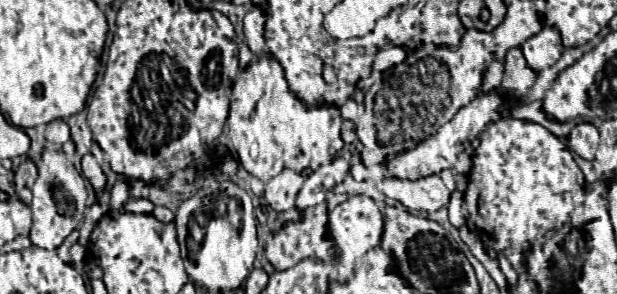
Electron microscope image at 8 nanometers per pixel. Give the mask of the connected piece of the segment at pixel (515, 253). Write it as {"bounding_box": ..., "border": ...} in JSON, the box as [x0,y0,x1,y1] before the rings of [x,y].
{"bounding_box":[463,115,585,259],"border":[[[507,115],[493,121],[481,133],[481,143],[471,157],[463,199],[469,211],[469,221],[481,233],[489,233],[493,237],[493,243],[501,255],[507,259],[525,259],[531,247],[547,241],[557,225],[565,225],[569,221],[569,215],[579,205],[579,193],[585,193],[585,179],[573,159],[573,151],[565,147],[565,139],[551,135],[539,123],[521,121]]]}

